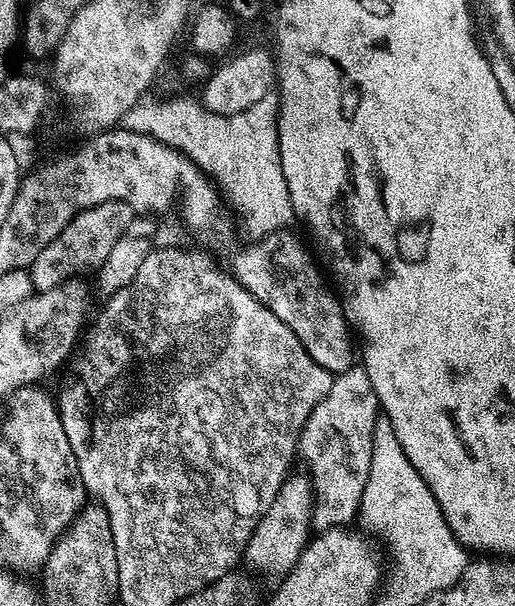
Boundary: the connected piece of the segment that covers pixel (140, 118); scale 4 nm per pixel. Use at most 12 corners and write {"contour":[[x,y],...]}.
{"contour":[[278,92],[233,116],[144,99],[118,128],[190,158],[248,238],[296,216]]}

